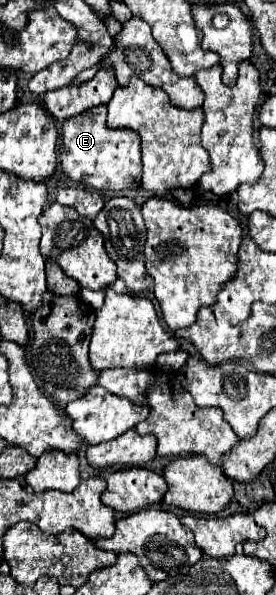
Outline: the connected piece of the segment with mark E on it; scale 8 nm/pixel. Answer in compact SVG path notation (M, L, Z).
M107 106L89 108L63 124L61 166L65 174L93 190L133 192L141 186L141 140L129 128L107 128Z

